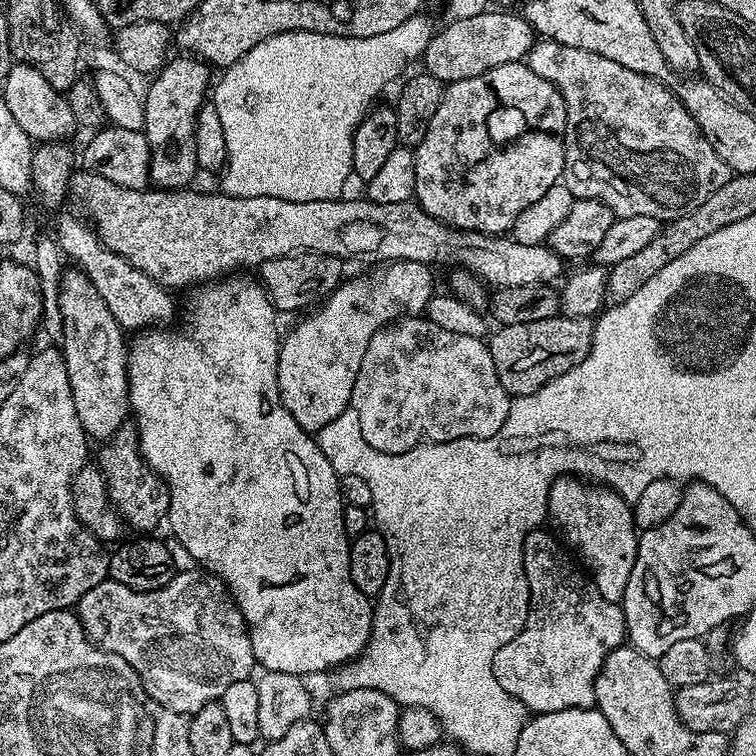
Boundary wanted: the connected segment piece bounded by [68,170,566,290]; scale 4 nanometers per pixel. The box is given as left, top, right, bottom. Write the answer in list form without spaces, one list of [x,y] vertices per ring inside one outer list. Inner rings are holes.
[[[87,170],[73,171],[68,190],[71,199],[74,198],[80,203],[81,210],[79,211],[88,212],[87,223],[100,239],[103,247],[109,252],[126,258],[130,266],[142,270],[150,278],[154,278],[154,282],[158,282],[169,290],[188,287],[191,289],[205,282],[216,282],[237,270],[247,269],[244,268],[247,264],[259,266],[265,264],[270,258],[293,256],[295,252],[317,252],[327,256],[336,256],[345,262],[351,262],[355,256],[360,260],[373,256],[376,262],[409,260],[429,266],[456,264],[452,266],[459,266],[471,272],[473,276],[480,277],[485,285],[493,289],[534,286],[535,284],[555,285],[565,275],[565,260],[548,247],[547,243],[522,246],[522,242],[512,239],[508,234],[461,232],[459,228],[452,228],[449,224],[435,220],[412,200],[389,204],[375,204],[373,200],[367,198],[290,202],[286,198],[270,198],[269,196],[251,196],[250,198],[225,196],[220,190],[216,192],[130,190],[122,186],[114,186],[114,182],[106,182],[106,178]]]

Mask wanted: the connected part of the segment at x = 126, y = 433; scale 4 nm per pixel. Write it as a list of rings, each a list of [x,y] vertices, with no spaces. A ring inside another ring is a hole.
[[[126,422],[109,440],[99,445],[100,460],[98,467],[104,475],[108,487],[108,497],[112,505],[119,512],[120,519],[130,529],[137,528],[137,533],[152,534],[159,524],[163,525],[170,510],[170,490],[166,482],[148,463],[140,452],[140,435],[136,432],[136,425]]]

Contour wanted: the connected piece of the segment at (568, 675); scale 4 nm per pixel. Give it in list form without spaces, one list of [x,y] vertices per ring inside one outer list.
[[[537,530],[524,539],[524,573],[528,595],[532,597],[528,601],[528,617],[519,634],[498,650],[492,667],[498,686],[502,686],[506,694],[522,701],[532,714],[593,707],[598,674],[609,654],[625,643],[627,633],[623,607],[606,602],[585,569],[572,556],[564,560],[569,549],[551,531],[544,531]]]

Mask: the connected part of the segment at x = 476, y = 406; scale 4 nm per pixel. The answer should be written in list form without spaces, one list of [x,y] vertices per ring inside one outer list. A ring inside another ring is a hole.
[[[417,314],[380,328],[370,338],[350,407],[358,414],[362,438],[374,450],[402,454],[423,444],[490,438],[502,430],[511,405],[484,340],[442,330]]]

